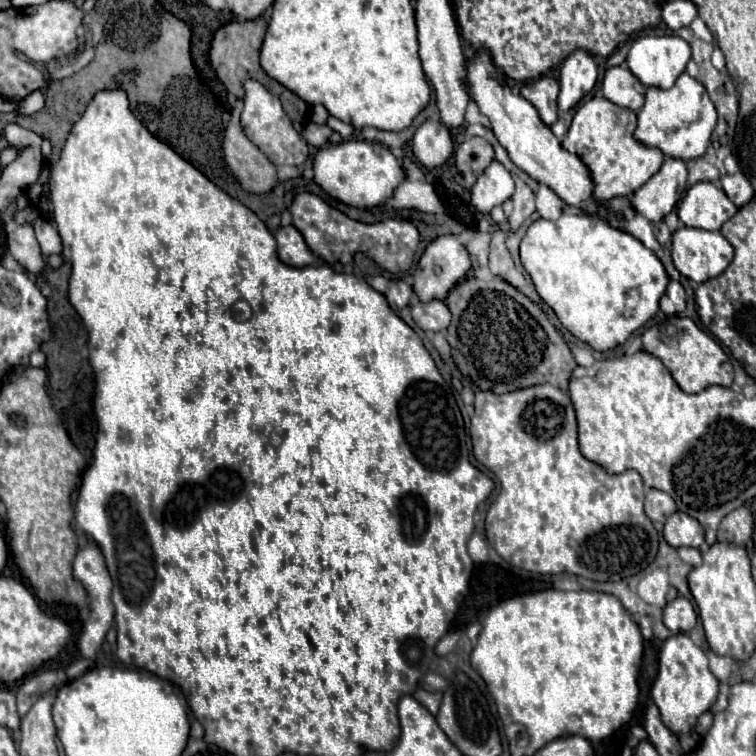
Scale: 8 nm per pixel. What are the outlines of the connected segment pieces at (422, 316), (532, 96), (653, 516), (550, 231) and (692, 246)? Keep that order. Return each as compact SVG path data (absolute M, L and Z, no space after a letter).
M442 300L412 302L412 318L424 332L446 332L452 314Z
M538 78L534 82L528 82L522 86L520 94L532 102L532 106L538 110L540 118L544 124L554 124L558 120L558 92L560 92L560 86L554 78Z
M646 490L646 502L644 502L644 512L652 522L666 522L666 518L676 510L674 500L664 494L662 490Z
M562 214L554 222L542 218L532 222L520 242L520 258L536 286L536 292L556 312L562 326L596 352L608 352L624 344L634 330L652 320L660 308L660 296L668 286L668 274L652 250L632 234L594 216Z
M680 228L674 232L672 262L676 270L692 282L702 284L710 278L720 276L730 266L732 258L734 258L734 248L720 232L708 232L708 230L698 230L698 228Z

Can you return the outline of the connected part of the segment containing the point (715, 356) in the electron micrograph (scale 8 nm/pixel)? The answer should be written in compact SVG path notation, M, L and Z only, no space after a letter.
M670 316L666 322L648 328L642 334L642 352L648 352L662 360L666 370L672 374L672 378L684 392L702 392L704 388L714 384L730 386L734 380L730 358L710 334L706 334L694 324L692 318Z

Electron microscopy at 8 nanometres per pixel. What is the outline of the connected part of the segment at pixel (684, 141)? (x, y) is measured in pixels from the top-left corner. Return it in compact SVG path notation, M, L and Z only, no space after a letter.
M684 72L670 90L648 88L646 102L638 112L638 126L634 130L634 138L644 146L662 150L664 156L684 158L684 162L688 162L706 154L714 128L716 108L706 88Z

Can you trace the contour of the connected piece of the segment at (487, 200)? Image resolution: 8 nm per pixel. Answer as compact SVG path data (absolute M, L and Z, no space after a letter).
M492 162L488 170L476 180L476 186L470 190L470 202L476 210L488 214L494 206L502 206L514 194L514 180L510 172L500 164Z

